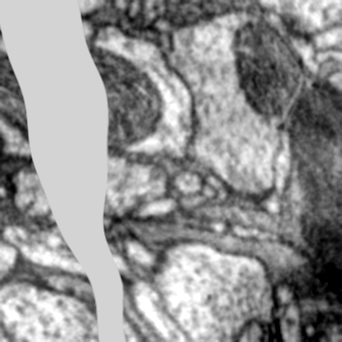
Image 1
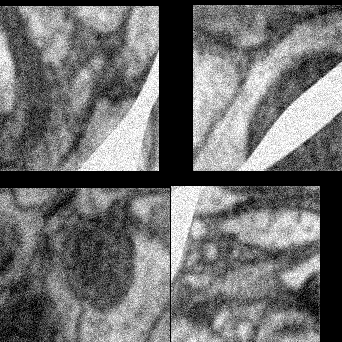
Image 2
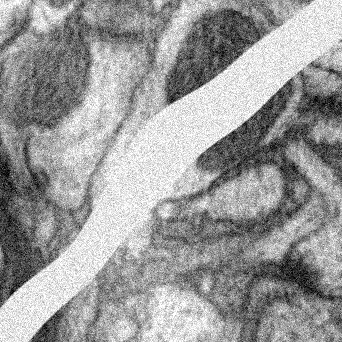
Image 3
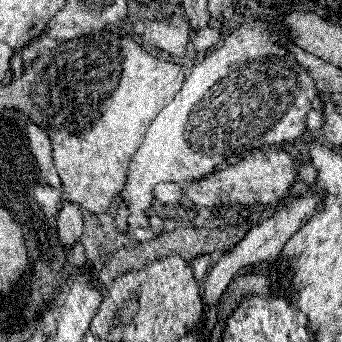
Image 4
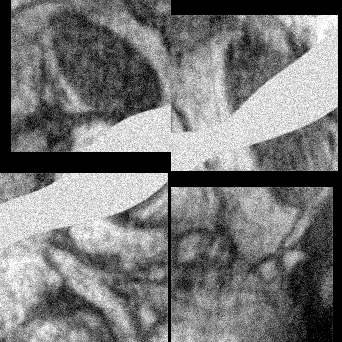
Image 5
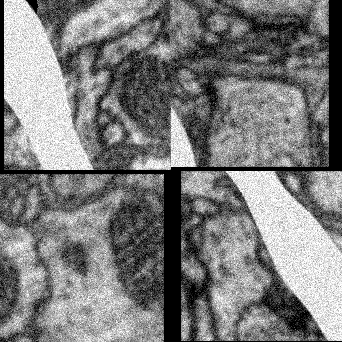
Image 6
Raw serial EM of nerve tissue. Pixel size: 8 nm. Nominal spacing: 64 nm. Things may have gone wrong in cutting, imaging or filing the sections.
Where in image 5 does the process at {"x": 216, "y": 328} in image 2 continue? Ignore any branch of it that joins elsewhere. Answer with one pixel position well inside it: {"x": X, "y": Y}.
{"x": 147, "y": 315}

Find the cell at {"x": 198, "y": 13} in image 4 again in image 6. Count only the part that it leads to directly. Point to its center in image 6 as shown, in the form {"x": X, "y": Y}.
{"x": 35, "y": 200}

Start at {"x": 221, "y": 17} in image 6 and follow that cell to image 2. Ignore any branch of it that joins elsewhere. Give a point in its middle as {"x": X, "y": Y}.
{"x": 199, "y": 231}

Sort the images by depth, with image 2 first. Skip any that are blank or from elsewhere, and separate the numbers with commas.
2, 3, 4, 5, 1, 6

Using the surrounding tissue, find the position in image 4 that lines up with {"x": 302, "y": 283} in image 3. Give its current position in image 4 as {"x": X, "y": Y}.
{"x": 286, "y": 291}

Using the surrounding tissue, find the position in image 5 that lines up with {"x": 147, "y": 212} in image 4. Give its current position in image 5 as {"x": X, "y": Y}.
{"x": 203, "y": 276}

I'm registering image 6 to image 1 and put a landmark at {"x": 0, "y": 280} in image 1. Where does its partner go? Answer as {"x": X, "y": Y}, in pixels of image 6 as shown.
{"x": 247, "y": 312}

